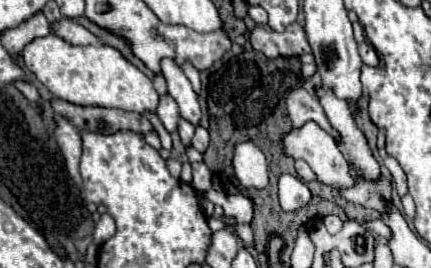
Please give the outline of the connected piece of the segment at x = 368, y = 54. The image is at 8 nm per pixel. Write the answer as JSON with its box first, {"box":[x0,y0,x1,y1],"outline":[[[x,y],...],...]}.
{"box":[359,42,379,66],"outline":[[[367,42],[359,44],[359,56],[361,56],[361,60],[363,60],[365,64],[369,64],[369,66],[377,66],[377,64],[379,64],[377,52],[375,52]]]}

